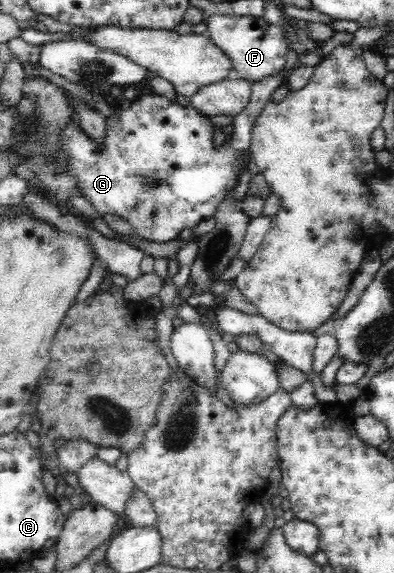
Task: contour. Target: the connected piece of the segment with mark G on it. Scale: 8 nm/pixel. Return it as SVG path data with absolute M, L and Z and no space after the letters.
M280 73L277 75L271 75L263 79L259 79L258 82L253 82L251 89L251 97L248 106L240 114L237 114L232 122L232 132L227 134L227 139L224 144L214 148L214 130L216 127L213 125L209 117L204 117L200 114L192 105L180 106L177 102L159 95L159 94L147 94L138 95L130 102L125 103L123 106L113 107L113 112L109 115L110 118L105 118L105 129L104 129L104 140L102 142L94 142L88 134L82 130L82 126L78 122L70 122L64 129L61 130L62 146L60 154L64 155L68 162L68 172L77 178L78 190L81 190L82 198L88 200L97 212L98 217L104 218L106 215L120 216L130 223L133 228L133 232L136 236L150 240L152 242L168 242L171 240L178 239L178 234L185 228L189 231L194 228L206 218L210 218L217 211L218 205L224 202L224 199L228 198L233 190L239 183L240 173L243 173L246 168L246 160L248 160L248 154L251 145L252 129L255 126L255 120L258 119L259 112L267 105L270 101L270 94L274 92L280 85L283 84L282 78L284 76Z

